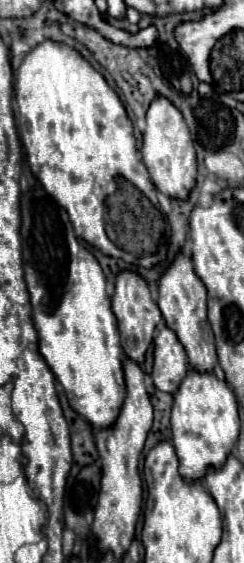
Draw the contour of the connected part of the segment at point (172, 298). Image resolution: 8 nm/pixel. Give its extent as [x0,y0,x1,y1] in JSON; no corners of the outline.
[157,253,217,373]

